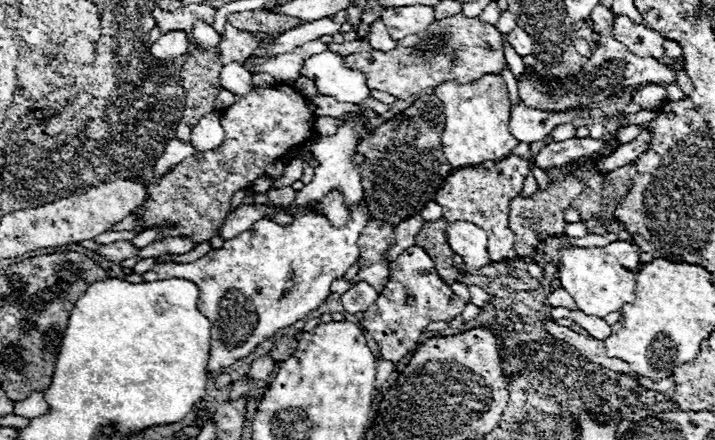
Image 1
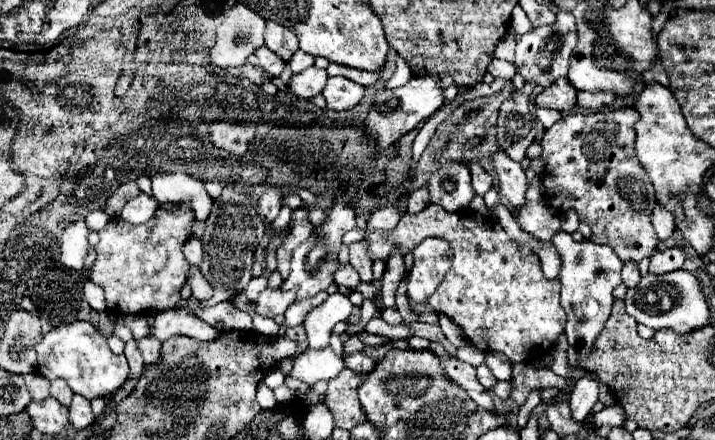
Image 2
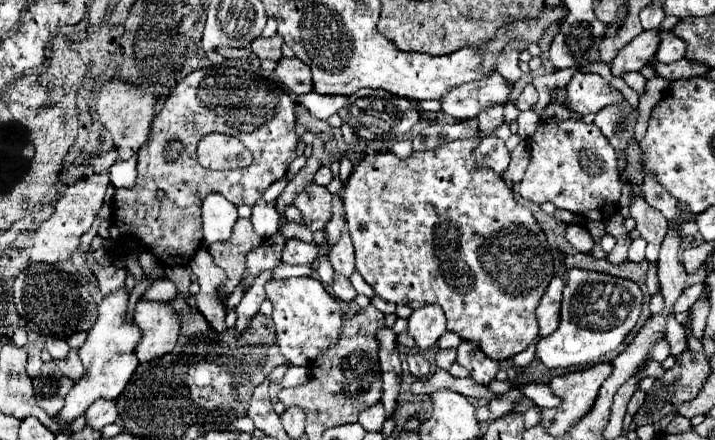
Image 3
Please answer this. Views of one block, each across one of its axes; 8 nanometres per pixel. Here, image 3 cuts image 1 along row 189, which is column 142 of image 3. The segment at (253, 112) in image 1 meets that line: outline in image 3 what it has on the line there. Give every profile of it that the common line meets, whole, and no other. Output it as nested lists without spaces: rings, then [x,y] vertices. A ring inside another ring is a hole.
[[[212,66],[204,70],[190,72],[180,84],[174,88],[174,92],[166,98],[162,110],[154,116],[150,136],[142,150],[138,150],[138,178],[134,188],[130,190],[116,190],[116,196],[112,200],[112,218],[118,226],[120,238],[114,238],[110,242],[110,250],[114,254],[122,252],[122,238],[132,236],[138,240],[144,248],[152,250],[154,256],[162,266],[182,266],[186,264],[194,252],[202,246],[202,202],[210,192],[218,192],[232,200],[234,206],[254,206],[266,192],[270,184],[284,178],[284,172],[288,170],[290,162],[296,158],[296,146],[298,146],[298,134],[296,134],[296,122],[294,122],[294,102],[284,92],[284,88],[272,80],[258,78],[252,72],[244,72],[238,68],[226,68],[226,66]],[[220,132],[228,136],[238,136],[238,140],[250,150],[252,164],[240,170],[204,170],[196,160],[196,146],[202,136]],[[164,190],[164,200],[156,198],[156,192]]]

